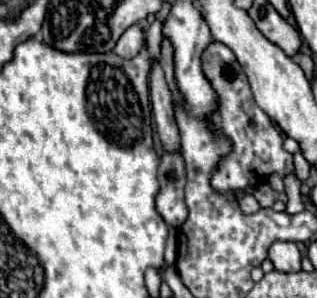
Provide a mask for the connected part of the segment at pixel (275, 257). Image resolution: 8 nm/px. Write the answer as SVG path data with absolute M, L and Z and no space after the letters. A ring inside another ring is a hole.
M275 242L269 248L269 260L279 272L299 272L301 270L301 252L295 242Z

